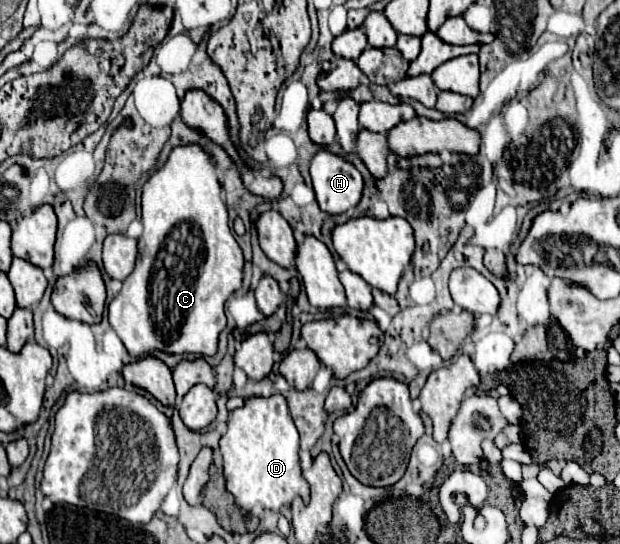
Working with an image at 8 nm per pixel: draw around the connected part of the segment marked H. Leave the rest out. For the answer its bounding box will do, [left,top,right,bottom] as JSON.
[310,150,362,214]

